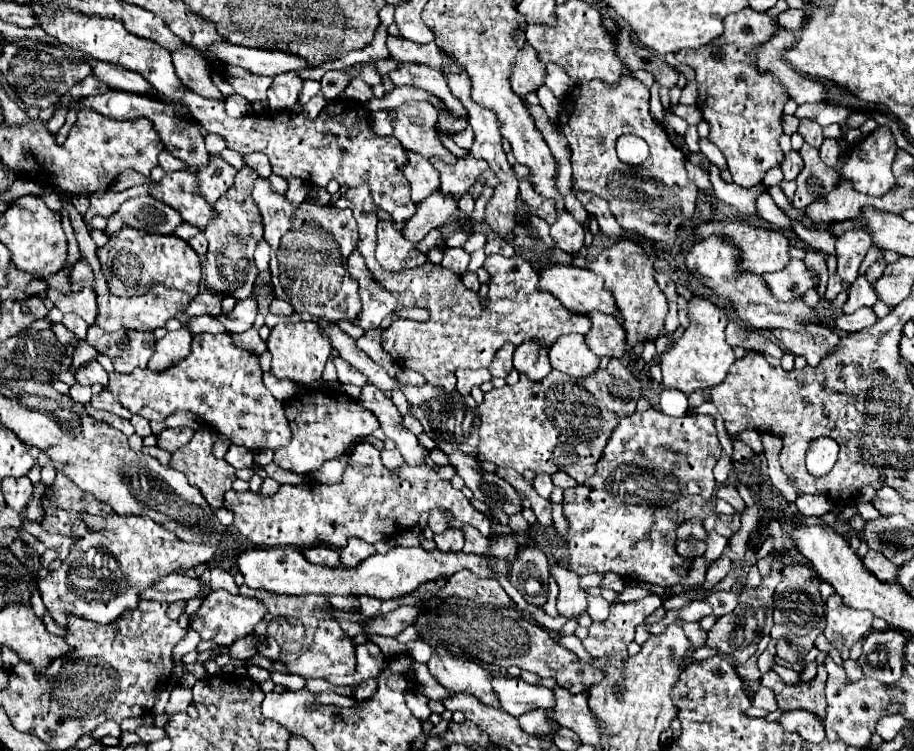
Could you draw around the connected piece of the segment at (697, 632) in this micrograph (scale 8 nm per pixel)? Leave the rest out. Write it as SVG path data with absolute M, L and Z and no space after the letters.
M694 624L694 626L684 626L684 632L688 636L688 640L692 642L692 650L700 648L704 642L706 642L706 632L702 630L700 624Z

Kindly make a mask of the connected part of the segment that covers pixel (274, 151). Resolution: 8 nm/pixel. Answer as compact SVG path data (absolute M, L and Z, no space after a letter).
M190 90L184 92L182 104L206 132L222 136L230 150L242 154L264 152L270 158L272 172L282 178L294 176L310 186L326 186L334 178L346 186L366 182L376 206L386 210L394 222L408 222L416 212L416 206L410 200L410 186L404 176L408 152L400 146L400 142L396 142L396 138L376 136L370 126L368 110L356 100L342 98L338 102L328 102L314 120L308 120L306 114L294 112L230 118L224 110L224 102L200 98Z

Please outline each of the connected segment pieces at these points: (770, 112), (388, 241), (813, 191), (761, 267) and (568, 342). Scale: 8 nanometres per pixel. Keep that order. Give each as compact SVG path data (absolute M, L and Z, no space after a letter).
M746 8L724 18L724 34L712 42L710 50L682 50L676 54L682 64L694 64L698 82L696 104L702 110L704 120L710 124L708 138L726 156L732 182L742 188L760 184L764 174L784 158L778 138L782 134L782 108L788 94L772 74L760 74L752 58L744 56L744 52L750 52L774 34L778 26L776 22L776 18L770 18L764 12Z
M392 220L378 222L378 250L376 258L386 270L404 270L422 266L428 258L418 252L412 242L408 242L402 232L392 224Z
M804 144L800 154L804 154L804 170L796 178L796 192L792 198L794 208L806 208L812 202L824 198L832 188L838 186L836 182L840 180L836 168L828 168L820 160L818 148Z
M720 222L720 236L730 244L736 244L736 250L740 252L740 274L778 272L790 260L790 242L780 230L754 228L742 222Z
M580 334L560 336L550 346L548 356L554 370L560 370L574 378L584 378L594 374L600 364L600 358L592 354L592 350L584 342L584 336Z

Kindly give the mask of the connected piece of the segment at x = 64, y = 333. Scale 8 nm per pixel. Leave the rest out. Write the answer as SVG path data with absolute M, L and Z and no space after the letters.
M54 324L54 326L52 326L52 330L54 330L54 334L58 336L58 340L60 340L64 346L72 346L72 344L74 344L74 346L78 346L78 342L80 342L80 340L78 340L70 330L66 330L62 324Z

